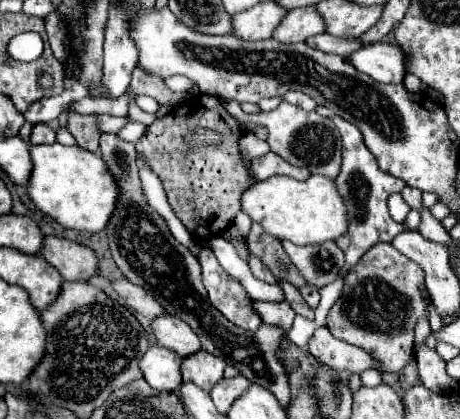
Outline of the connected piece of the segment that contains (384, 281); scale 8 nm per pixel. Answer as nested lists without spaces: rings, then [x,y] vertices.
[[[376,244],[344,276],[344,292],[328,312],[328,328],[336,338],[360,346],[362,350],[378,358],[378,362],[388,372],[402,372],[406,364],[414,358],[414,326],[420,318],[428,318],[428,302],[422,290],[424,270],[406,256],[402,256],[392,244]]]

